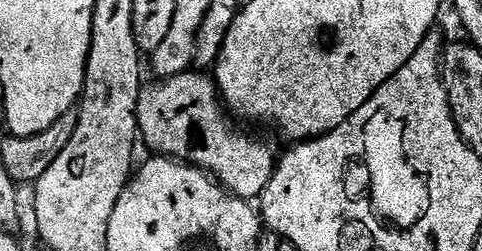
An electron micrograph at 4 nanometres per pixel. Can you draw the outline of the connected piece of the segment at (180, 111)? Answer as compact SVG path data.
M187 72L180 76L172 76L171 78L163 78L153 83L143 85L142 91L138 93L138 133L143 143L147 142L151 146L155 155L163 158L172 158L175 160L185 160L189 165L196 166L200 170L209 172L217 181L222 183L225 190L237 196L237 198L245 198L247 200L261 199L264 188L268 184L268 180L272 180L274 175L274 167L276 165L276 153L274 154L274 146L270 142L265 142L262 138L249 138L242 130L237 130L233 126L235 123L228 117L227 111L224 109L224 103L219 95L218 87L211 75L206 72Z

